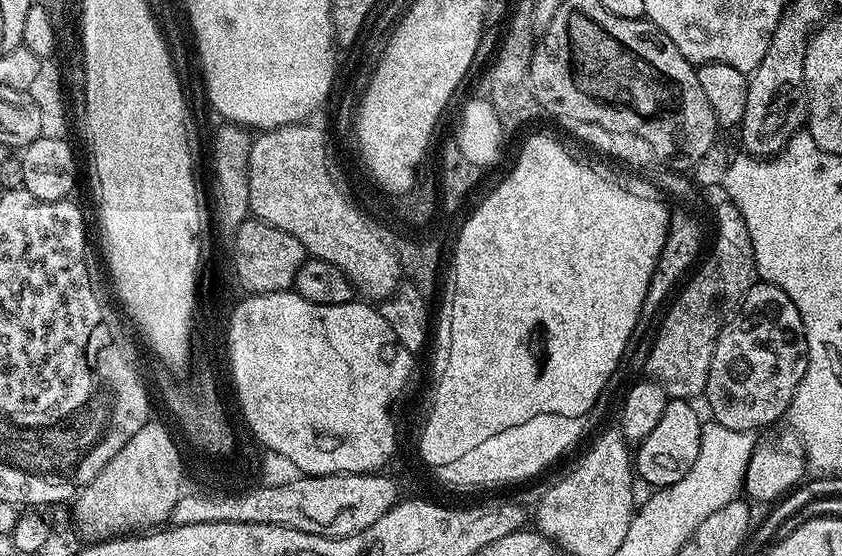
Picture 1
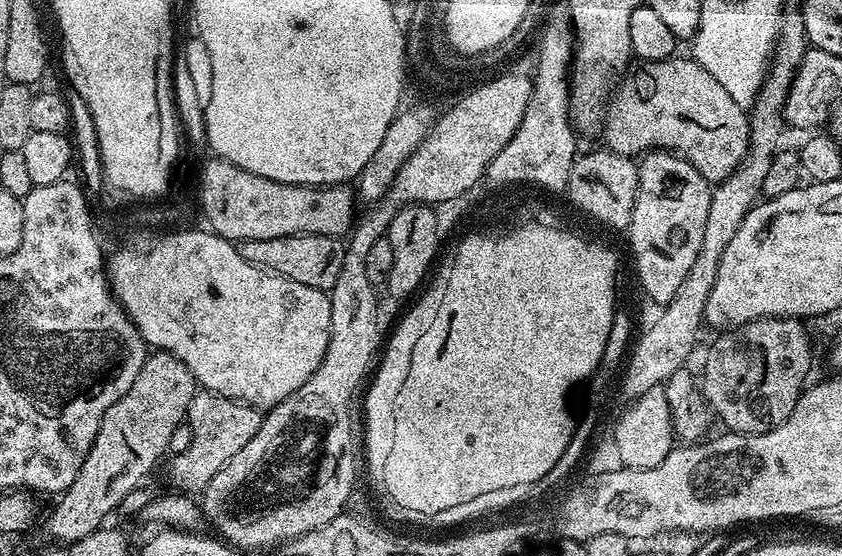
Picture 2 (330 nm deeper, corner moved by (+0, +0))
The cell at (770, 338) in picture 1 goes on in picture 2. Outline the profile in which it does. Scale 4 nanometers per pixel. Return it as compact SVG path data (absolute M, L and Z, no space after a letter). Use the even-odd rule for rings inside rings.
M775 316L769 320L755 320L753 324L717 335L704 360L702 391L715 419L721 420L727 431L745 432L747 436L766 434L790 418L801 392L809 383L808 371L812 368L812 340L800 324L803 323L796 318Z

